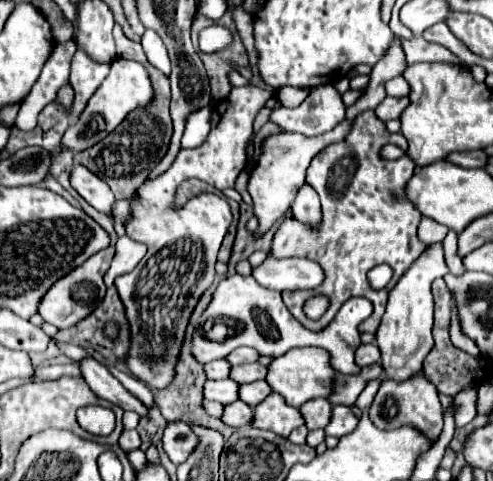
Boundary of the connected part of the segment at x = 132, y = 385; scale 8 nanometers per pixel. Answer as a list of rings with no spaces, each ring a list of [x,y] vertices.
[[[115,367],[109,368],[109,371],[131,394],[138,398],[139,401],[141,401],[141,403],[147,407],[147,409],[151,409],[151,407],[153,407],[153,391],[151,391],[147,385],[132,378]]]

